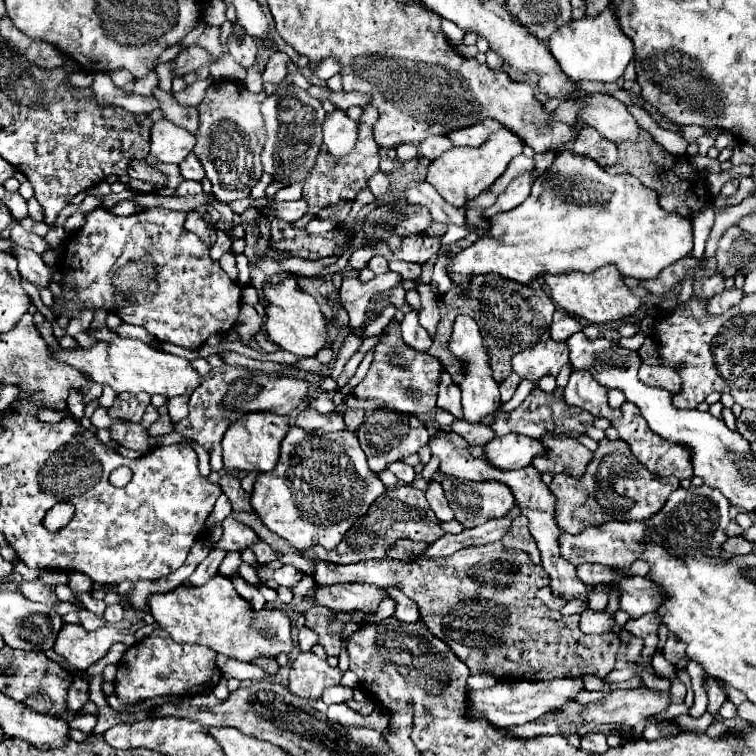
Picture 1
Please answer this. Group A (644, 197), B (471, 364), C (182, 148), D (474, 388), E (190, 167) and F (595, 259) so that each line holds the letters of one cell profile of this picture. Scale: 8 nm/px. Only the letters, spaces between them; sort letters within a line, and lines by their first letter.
A F
B D
C
E

